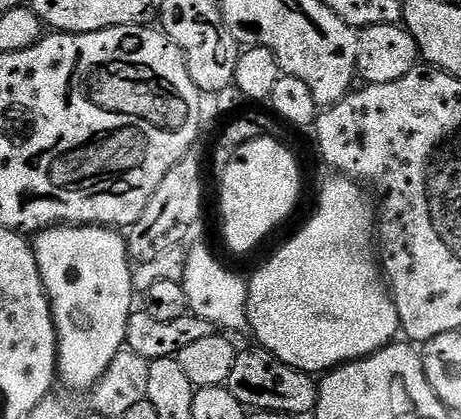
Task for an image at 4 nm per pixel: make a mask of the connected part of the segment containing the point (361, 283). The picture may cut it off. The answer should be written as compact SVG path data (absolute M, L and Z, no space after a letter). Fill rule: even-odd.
M335 179L339 180L324 186L315 217L264 268L256 270L247 286L247 322L250 335L259 339L258 347L312 374L326 374L341 364L380 352L401 332L395 303L373 255L372 201L363 197L364 189L356 181Z

